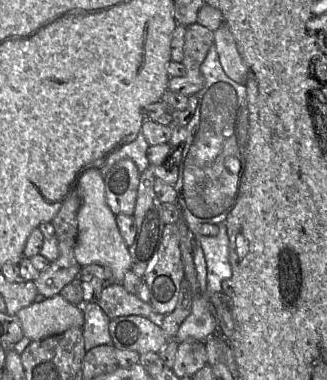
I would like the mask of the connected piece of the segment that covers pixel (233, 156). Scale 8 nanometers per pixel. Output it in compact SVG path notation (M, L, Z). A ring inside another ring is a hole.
M214 43L210 47L206 58L200 67L204 77L204 85L196 94L197 104L193 118L186 126L187 137L183 146L182 159L178 170L178 179L174 186L177 192L177 205L181 210L181 220L185 222L194 236L194 241L199 244L205 255L207 266L206 291L194 295L191 312L181 324L174 339L178 343L185 340L206 340L216 336L218 332L218 321L210 311L210 297L214 293L221 293L222 282L232 276L231 265L229 263L229 238L227 235L226 220L228 214L236 202L241 176L244 170L243 150L247 145L248 131L248 107L247 91L244 85L238 84L230 79L224 72ZM202 224L219 225L219 232L214 236L204 236L200 234Z

